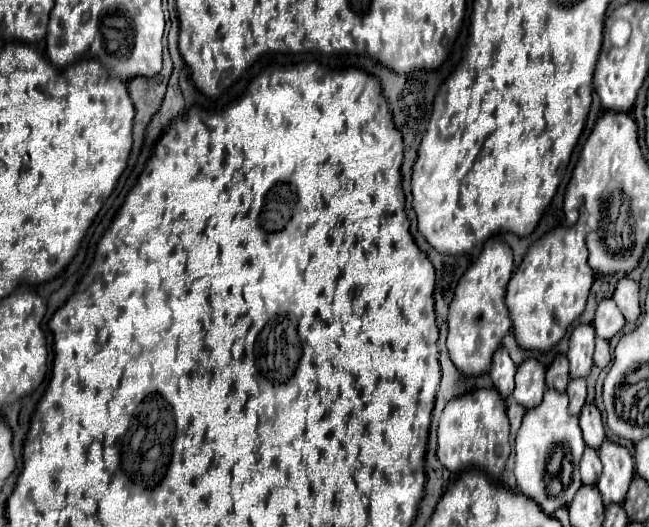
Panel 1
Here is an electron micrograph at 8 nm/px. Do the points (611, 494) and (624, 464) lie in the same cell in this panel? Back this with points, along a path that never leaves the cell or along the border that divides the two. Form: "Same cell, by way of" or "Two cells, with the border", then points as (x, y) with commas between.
Same cell, by way of (623, 475)

